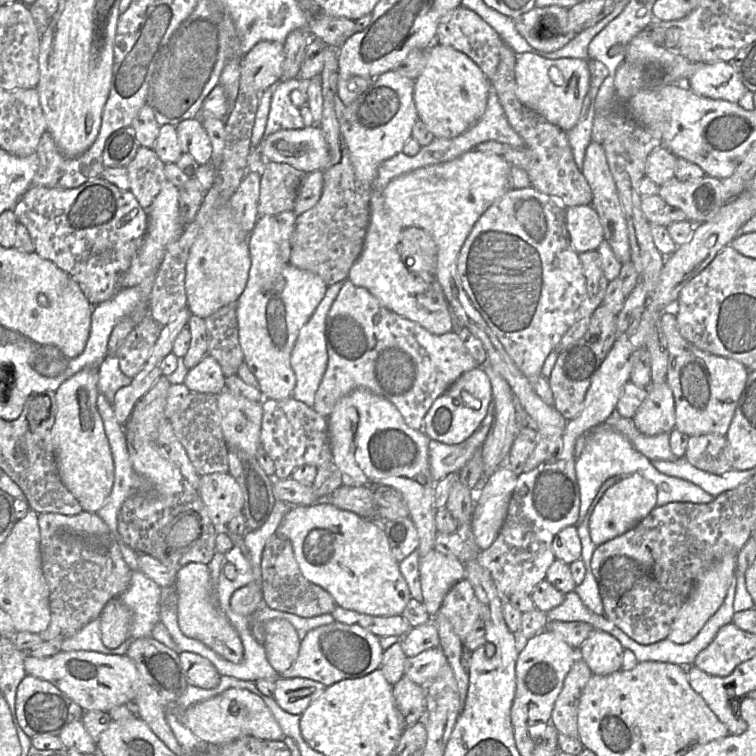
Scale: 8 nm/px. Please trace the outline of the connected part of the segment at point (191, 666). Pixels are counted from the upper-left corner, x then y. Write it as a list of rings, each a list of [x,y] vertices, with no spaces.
[[[192,652],[179,653],[179,659],[189,686],[213,689],[218,685],[220,675],[208,659]]]

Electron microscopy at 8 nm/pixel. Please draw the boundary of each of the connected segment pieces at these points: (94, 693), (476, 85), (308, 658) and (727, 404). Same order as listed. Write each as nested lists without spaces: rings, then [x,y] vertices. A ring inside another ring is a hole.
[[[77,650],[38,659],[27,655],[24,659],[27,675],[53,684],[84,711],[108,713],[112,708],[134,701],[138,671],[134,662],[126,655],[106,655],[94,651]]]
[[[434,42],[426,49],[426,65],[414,80],[413,98],[419,119],[434,137],[453,138],[481,118],[491,89],[490,81],[470,57]]]
[[[335,621],[306,633],[301,639],[295,662],[279,677],[306,678],[328,687],[341,680],[364,677],[379,669],[383,653],[379,637],[358,625],[346,625]]]
[[[673,308],[662,313],[660,324],[668,349],[665,382],[674,396],[675,428],[689,437],[704,434],[726,436],[746,385],[748,368],[735,359],[704,352],[688,342],[679,332]]]

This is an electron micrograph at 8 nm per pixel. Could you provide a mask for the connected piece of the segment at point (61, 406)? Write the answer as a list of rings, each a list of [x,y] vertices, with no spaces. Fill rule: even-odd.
[[[84,368],[65,380],[56,391],[57,412],[51,437],[58,473],[82,509],[97,513],[112,491],[114,461],[102,418],[97,409],[98,368]]]

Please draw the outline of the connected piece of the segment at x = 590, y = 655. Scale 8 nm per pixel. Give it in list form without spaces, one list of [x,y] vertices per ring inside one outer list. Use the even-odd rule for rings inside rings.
[[[594,630],[578,651],[593,674],[609,675],[622,669],[625,648],[611,634]]]

